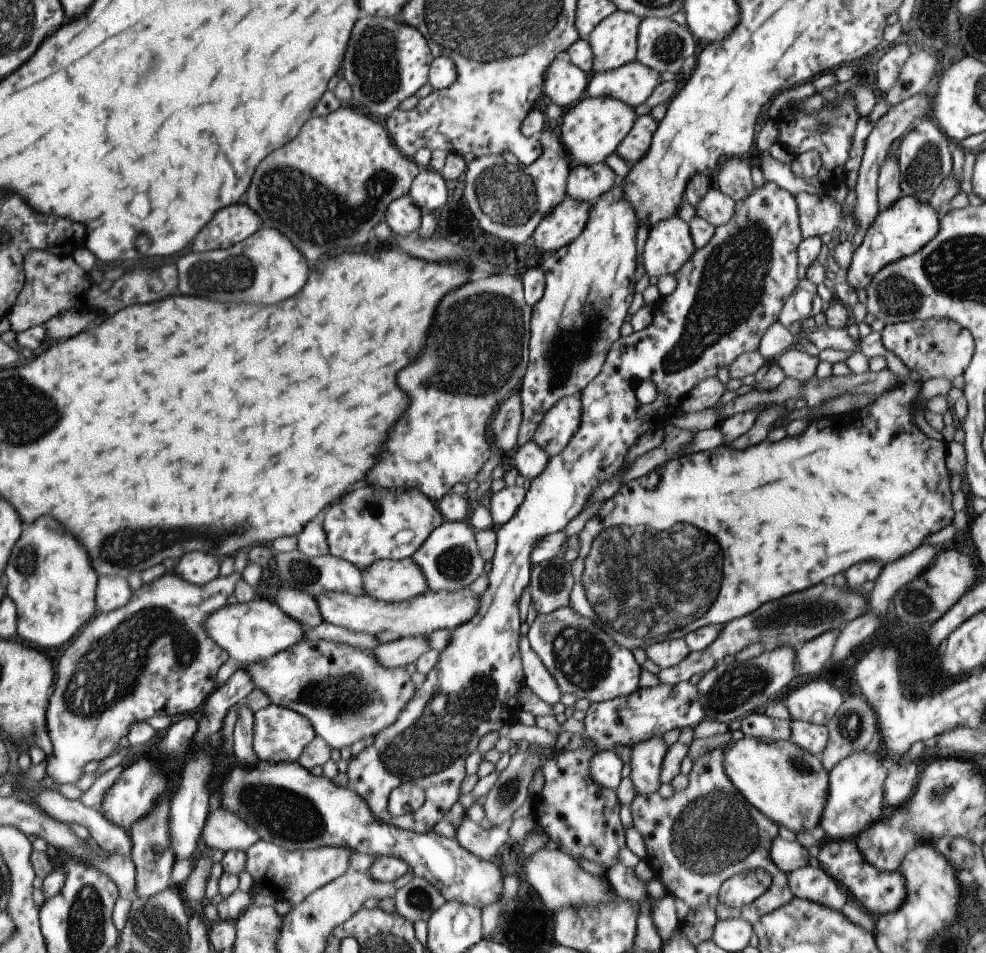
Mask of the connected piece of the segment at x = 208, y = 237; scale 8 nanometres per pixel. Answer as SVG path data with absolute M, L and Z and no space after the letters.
M232 204L230 208L220 210L220 212L214 216L214 220L210 220L210 222L206 224L206 228L202 228L202 234L198 234L198 236L194 238L192 248L194 248L194 252L208 252L208 250L218 248L230 248L230 246L234 246L234 244L238 244L242 242L242 240L246 240L246 238L252 236L255 232L258 232L261 227L262 220L260 220L260 216L258 216L254 210L250 210L250 208L244 206L244 204Z

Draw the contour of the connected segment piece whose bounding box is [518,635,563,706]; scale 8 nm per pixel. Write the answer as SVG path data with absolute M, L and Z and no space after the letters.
M520 635L518 648L520 649L521 663L523 666L524 684L542 700L550 706L560 703L563 692L558 683L554 680L550 671L544 666L540 656L530 648L530 640L526 640L526 635Z

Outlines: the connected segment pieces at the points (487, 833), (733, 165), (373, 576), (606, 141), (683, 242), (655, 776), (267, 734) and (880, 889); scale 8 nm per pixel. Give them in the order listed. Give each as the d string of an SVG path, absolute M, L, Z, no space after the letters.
M464 815L461 825L456 830L458 844L482 860L494 858L500 850L500 846L509 838L509 829L514 820L513 817L504 820L498 827L484 829L477 822Z
M743 157L726 158L715 170L712 181L713 186L730 196L735 202L752 196L752 191L755 189L751 166Z
M412 557L378 560L361 571L365 594L386 603L410 600L429 590L428 580Z
M585 96L565 110L561 116L562 124L557 131L573 165L605 162L610 154L616 153L618 144L626 138L636 122L634 109L616 98Z
M678 215L662 220L649 229L642 250L642 262L648 276L658 278L676 274L696 252L689 224Z
M663 736L632 746L629 778L638 795L650 796L659 790L661 766L668 748Z
M270 703L266 708L254 713L252 742L255 755L265 762L296 762L302 750L314 740L316 732L313 724L298 712Z
M854 838L845 840L834 840L824 844L817 858L820 868L827 872L833 879L844 888L851 900L860 904L862 909L873 917L888 914L898 910L906 900L906 878L902 872L882 872L874 866L870 866L859 850Z

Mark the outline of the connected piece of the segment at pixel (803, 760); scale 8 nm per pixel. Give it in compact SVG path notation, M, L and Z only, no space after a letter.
M743 737L724 748L724 770L736 790L748 800L752 807L757 808L766 818L797 832L811 832L822 820L822 812L828 800L829 772L822 766L821 757L796 746L791 739L765 741L759 738Z

